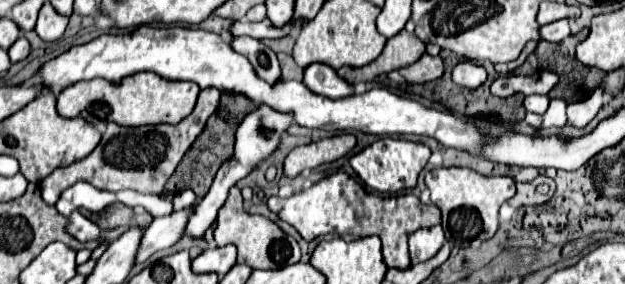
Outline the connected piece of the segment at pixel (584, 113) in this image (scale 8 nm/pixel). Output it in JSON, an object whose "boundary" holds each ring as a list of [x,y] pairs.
{"boundary":[[[595,89],[589,99],[571,103],[567,107],[567,125],[577,127],[577,129],[585,127],[597,115],[597,111],[601,109],[601,105],[603,105],[603,91]]]}

